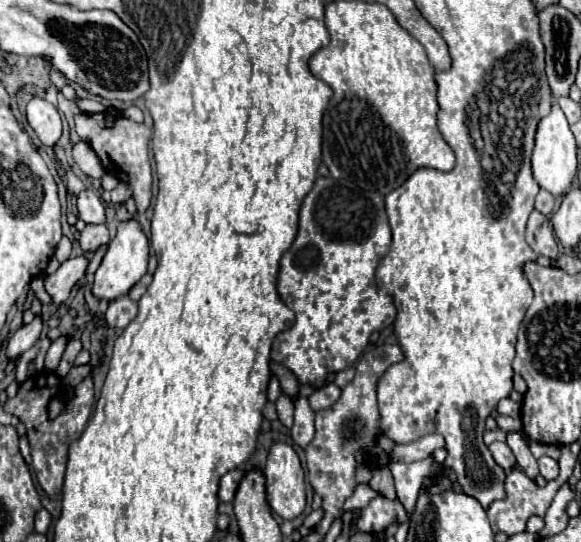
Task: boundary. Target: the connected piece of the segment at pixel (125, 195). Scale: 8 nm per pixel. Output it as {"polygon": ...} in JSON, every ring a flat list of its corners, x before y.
{"polygon":[[120,181,119,185,112,191,104,191,102,199,105,203,123,203,131,197,131,191,127,183]]}

